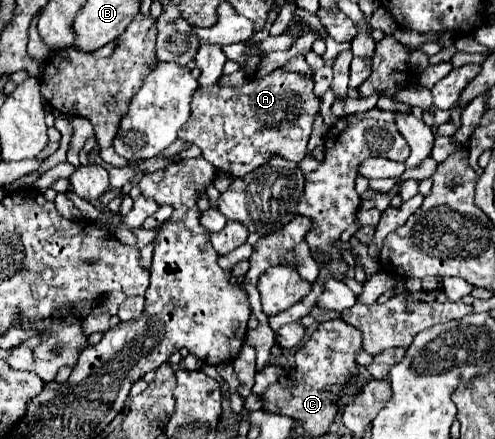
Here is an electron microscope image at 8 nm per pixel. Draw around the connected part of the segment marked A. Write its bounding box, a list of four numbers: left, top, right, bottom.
[178,68,320,178]

